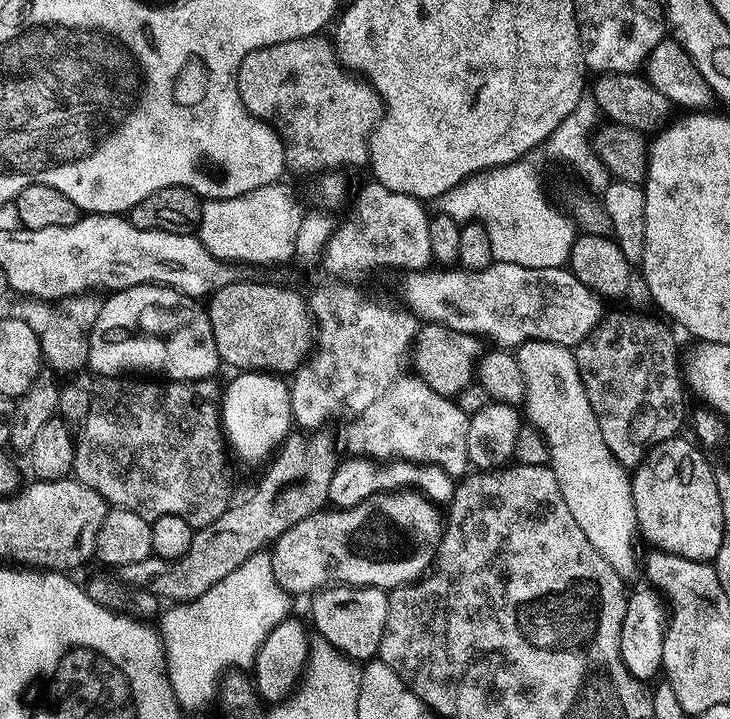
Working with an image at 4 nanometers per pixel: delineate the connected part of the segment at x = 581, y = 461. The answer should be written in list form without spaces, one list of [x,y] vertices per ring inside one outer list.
[[[527,340],[524,344],[519,345],[514,352],[518,366],[521,367],[522,378],[525,379],[525,396],[524,402],[528,406],[528,416],[531,427],[537,428],[543,432],[548,449],[550,450],[550,467],[554,470],[554,474],[558,478],[558,486],[562,490],[562,498],[566,498],[566,506],[570,506],[570,514],[574,514],[574,522],[578,522],[578,527],[582,530],[582,534],[586,534],[586,538],[590,538],[590,546],[594,546],[594,550],[598,550],[598,554],[602,554],[602,558],[606,558],[606,562],[610,562],[610,566],[614,566],[614,570],[618,575],[625,578],[631,577],[632,571],[637,571],[638,556],[636,560],[636,536],[638,540],[638,525],[636,523],[636,511],[634,510],[634,502],[632,501],[632,478],[629,469],[622,467],[614,458],[614,454],[610,454],[610,446],[606,446],[606,438],[602,438],[602,430],[598,430],[598,418],[594,418],[594,410],[590,406],[590,398],[586,398],[586,390],[582,386],[582,378],[578,374],[578,362],[573,349],[563,348],[554,342],[546,342],[545,340]]]

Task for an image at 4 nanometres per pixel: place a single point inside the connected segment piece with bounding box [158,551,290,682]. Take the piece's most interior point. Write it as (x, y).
(226, 625)

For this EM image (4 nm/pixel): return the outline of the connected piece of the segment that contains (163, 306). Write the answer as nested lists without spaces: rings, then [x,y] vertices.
[[[143,284],[128,287],[124,291],[111,293],[100,305],[94,330],[90,334],[88,351],[89,369],[101,376],[163,376],[176,381],[211,379],[222,366],[217,342],[213,339],[207,311],[193,297],[182,295],[170,287],[160,284]]]

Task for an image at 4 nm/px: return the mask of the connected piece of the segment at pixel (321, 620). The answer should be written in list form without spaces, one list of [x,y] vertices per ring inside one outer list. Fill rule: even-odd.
[[[329,586],[313,595],[312,624],[317,628],[319,639],[330,642],[343,656],[353,662],[367,662],[379,653],[382,634],[386,630],[388,592],[383,588],[357,588],[355,586]]]

